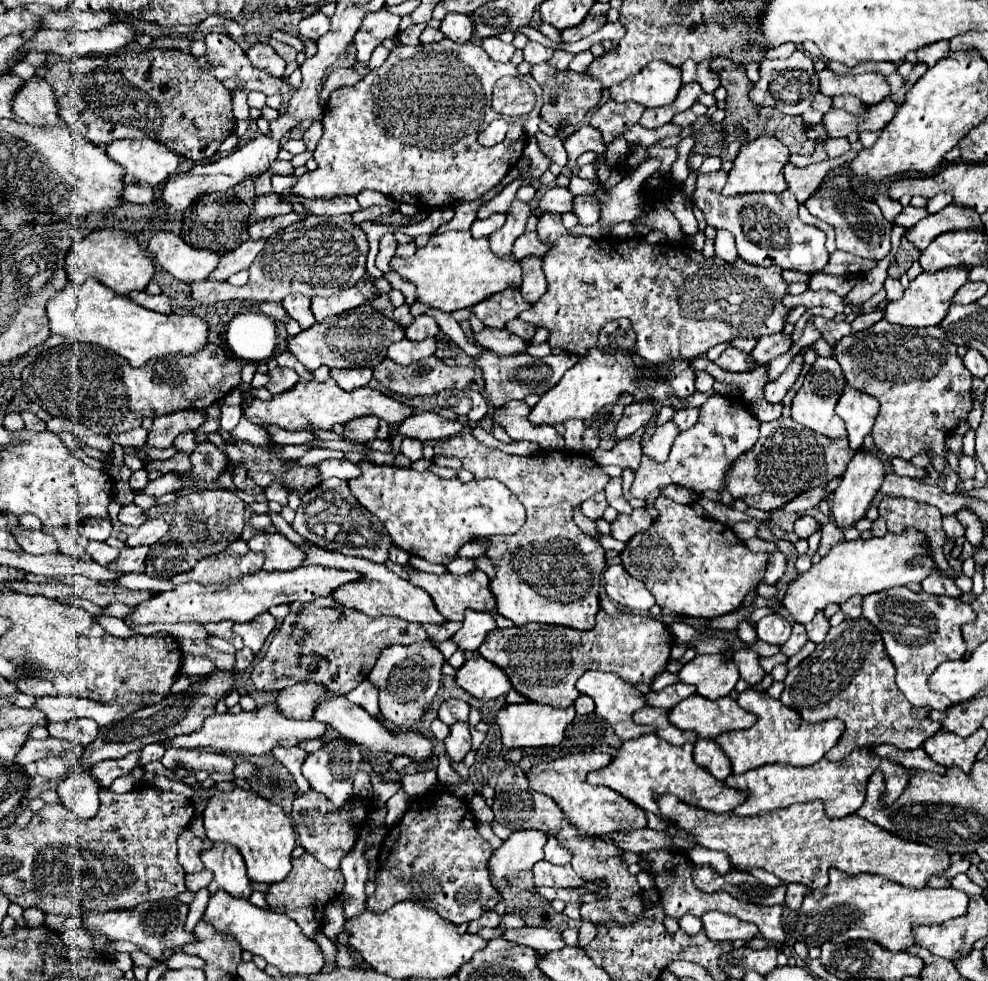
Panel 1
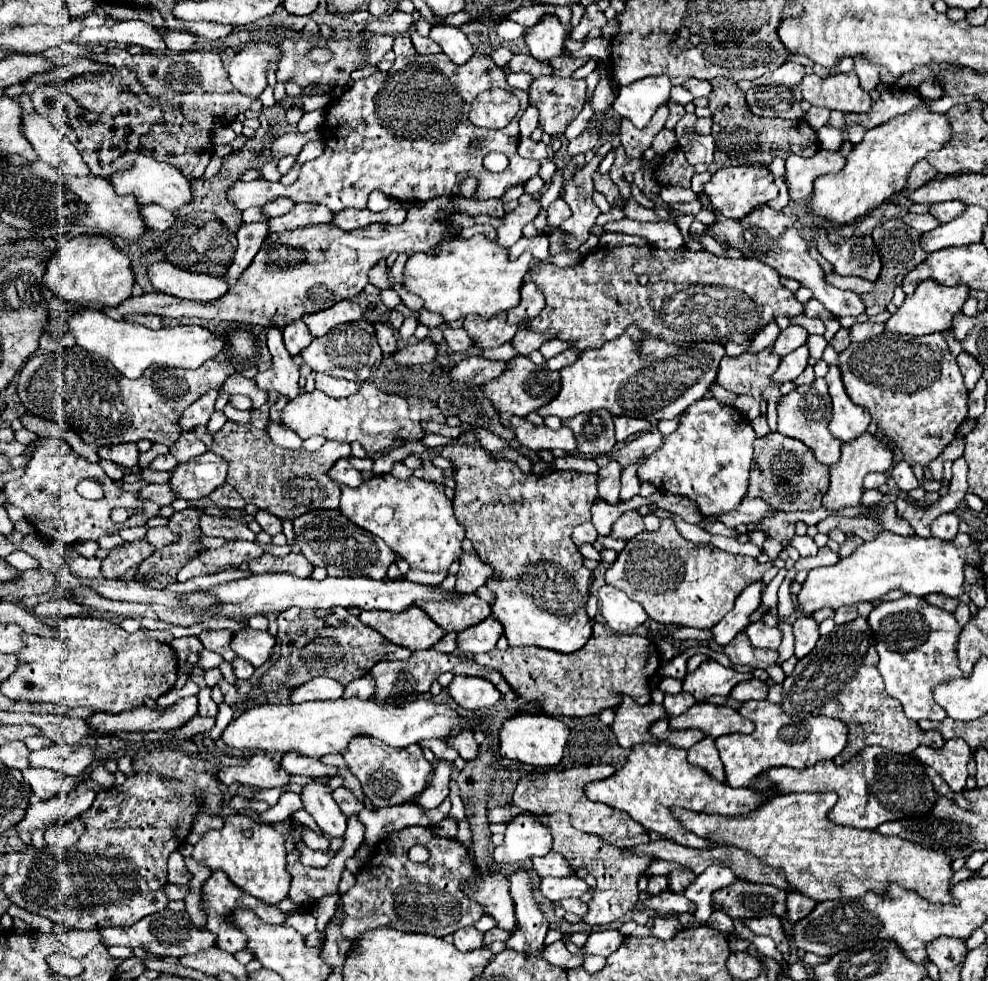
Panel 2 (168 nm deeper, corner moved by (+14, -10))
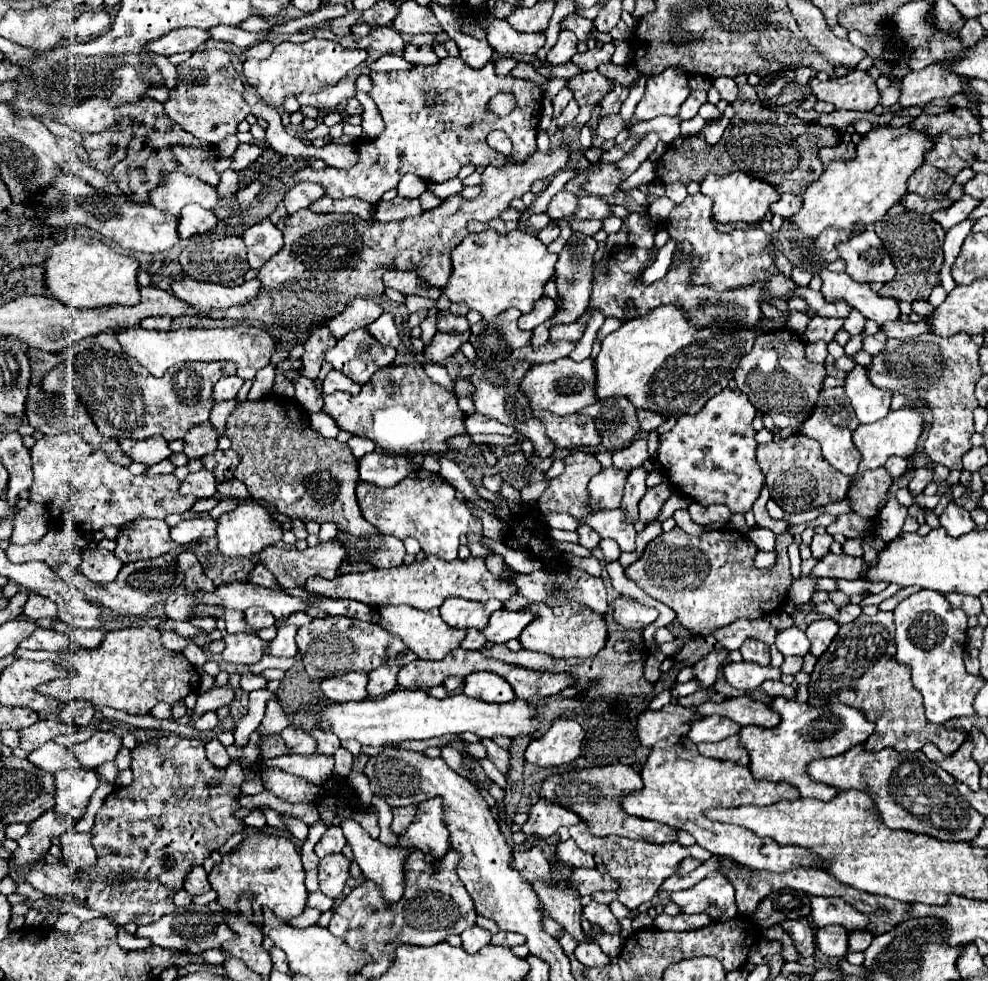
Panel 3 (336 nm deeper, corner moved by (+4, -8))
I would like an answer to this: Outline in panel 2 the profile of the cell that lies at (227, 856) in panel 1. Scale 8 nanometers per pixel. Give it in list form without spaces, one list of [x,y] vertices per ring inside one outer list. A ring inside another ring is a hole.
[[[212,870],[210,878],[208,878],[208,880],[204,882],[204,886],[202,886],[202,902],[200,902],[200,906],[202,906],[202,910],[206,912],[206,920],[208,920],[206,928],[208,928],[212,934],[218,936],[218,942],[216,942],[218,948],[222,948],[222,950],[226,950],[226,952],[232,952],[232,954],[246,948],[246,936],[244,936],[244,934],[234,934],[234,926],[230,926],[230,924],[226,922],[226,916],[228,916],[232,910],[246,906],[246,908],[254,910],[254,912],[258,914],[258,918],[262,918],[262,920],[268,922],[268,924],[282,924],[282,922],[286,920],[286,914],[280,912],[278,908],[266,906],[266,904],[262,904],[258,898],[246,894],[244,890],[238,890],[238,886],[234,886],[234,884],[230,882],[230,878],[226,878],[226,872],[224,872],[224,870]]]

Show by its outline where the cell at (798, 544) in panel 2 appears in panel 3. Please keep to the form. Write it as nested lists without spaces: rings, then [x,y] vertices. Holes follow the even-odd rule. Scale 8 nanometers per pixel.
[[[816,534],[810,548],[812,548],[812,556],[814,558],[822,558],[830,552],[830,544],[834,542],[834,538],[830,534]]]

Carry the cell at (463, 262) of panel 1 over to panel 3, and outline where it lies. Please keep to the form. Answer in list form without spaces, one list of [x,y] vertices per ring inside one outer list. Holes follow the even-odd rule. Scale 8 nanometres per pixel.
[[[520,228],[508,234],[498,234],[496,230],[470,234],[458,248],[454,248],[454,260],[452,260],[454,270],[446,284],[446,296],[450,298],[450,302],[466,302],[472,310],[478,310],[484,320],[492,320],[494,316],[498,316],[508,308],[518,308],[522,314],[526,314],[534,308],[534,302],[544,296],[546,282],[554,278],[556,260],[558,254],[550,254],[536,236]]]

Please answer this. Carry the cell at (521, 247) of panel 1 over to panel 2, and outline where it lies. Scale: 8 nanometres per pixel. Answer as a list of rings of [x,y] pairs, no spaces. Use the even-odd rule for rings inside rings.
[[[538,234],[534,238],[520,238],[512,248],[510,248],[510,256],[518,258],[520,254],[524,254],[526,250],[532,252],[534,260],[544,260],[548,256],[548,240],[546,236]]]

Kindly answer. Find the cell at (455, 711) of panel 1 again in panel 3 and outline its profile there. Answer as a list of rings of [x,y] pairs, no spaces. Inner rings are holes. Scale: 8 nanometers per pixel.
[[[482,740],[482,744],[488,750],[488,760],[492,760],[502,774],[508,774],[510,772],[510,752],[500,748],[494,740]]]

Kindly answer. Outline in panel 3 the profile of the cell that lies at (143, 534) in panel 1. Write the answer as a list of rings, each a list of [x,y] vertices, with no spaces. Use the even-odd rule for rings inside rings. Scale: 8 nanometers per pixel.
[[[186,520],[180,522],[178,526],[172,528],[172,540],[176,544],[188,544],[192,540],[202,540],[202,538],[212,538],[216,536],[216,520]]]

